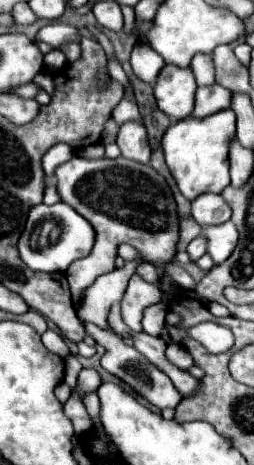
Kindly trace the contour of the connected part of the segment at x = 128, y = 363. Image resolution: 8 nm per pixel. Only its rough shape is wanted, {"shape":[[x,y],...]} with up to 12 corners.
{"shape":[[84,323],[106,349],[102,367],[152,405],[166,409],[182,395],[168,375],[110,329]]}

